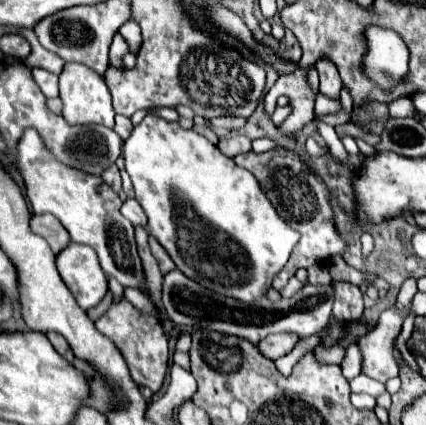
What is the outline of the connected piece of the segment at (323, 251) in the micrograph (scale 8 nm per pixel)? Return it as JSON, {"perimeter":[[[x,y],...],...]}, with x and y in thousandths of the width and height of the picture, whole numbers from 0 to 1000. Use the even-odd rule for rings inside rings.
{"perimeter":[[[646,348],[617,362],[599,362],[599,358],[580,358],[580,362],[556,362],[552,386],[566,395],[580,395],[613,433],[617,452],[627,456],[627,466],[641,475],[641,485],[655,494],[655,504],[669,513],[674,527],[683,527],[683,536],[692,536],[707,551],[702,574],[692,579],[674,626],[646,649],[641,659],[641,678],[650,687],[660,687],[674,668],[674,659],[683,649],[692,649],[692,640],[702,631],[725,631],[735,621],[763,621],[777,602],[786,598],[805,598],[810,593],[810,569],[796,560],[786,532],[782,532],[782,499],[772,485],[772,447],[758,433],[758,424],[739,409],[730,409],[711,376],[678,353],[664,348]]]}

